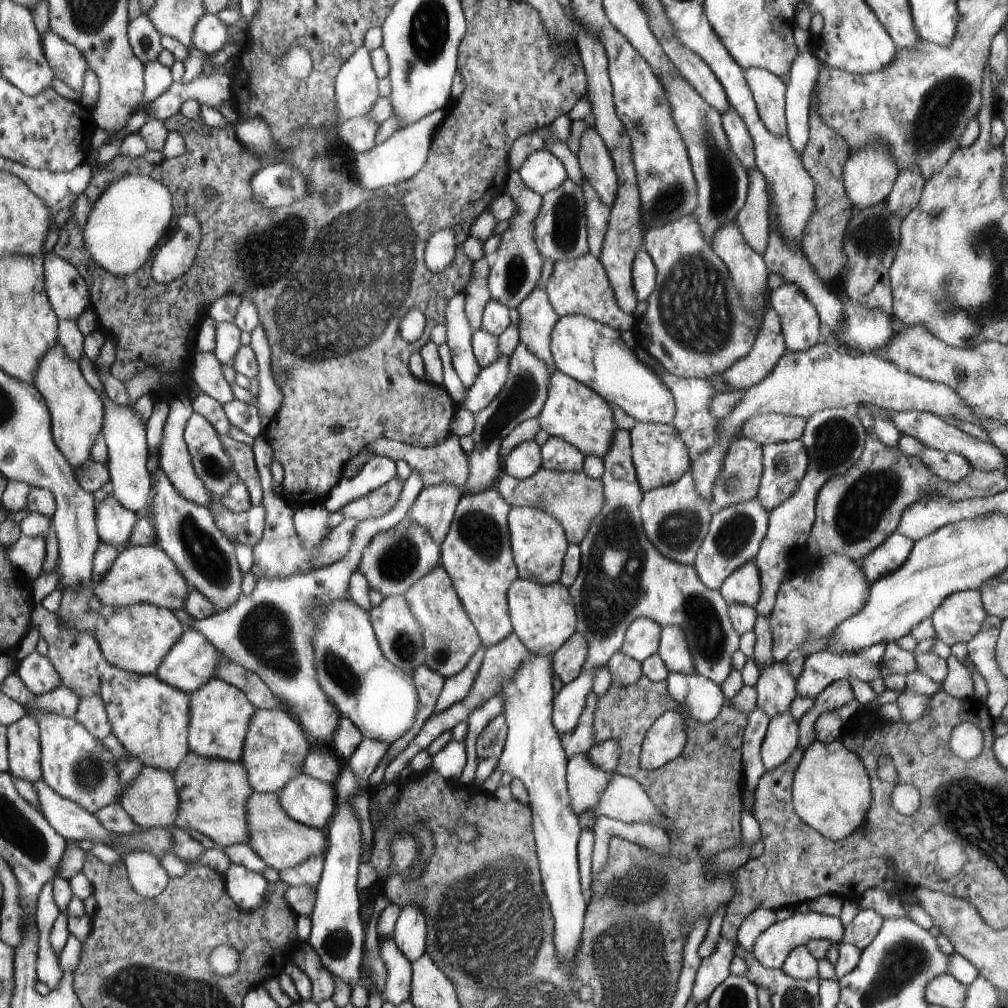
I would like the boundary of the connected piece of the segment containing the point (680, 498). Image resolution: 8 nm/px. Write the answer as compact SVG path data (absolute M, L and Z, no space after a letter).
M688 469L676 482L646 491L639 507L652 546L666 558L693 566L700 545L708 534L712 512L709 504L697 493L692 471Z

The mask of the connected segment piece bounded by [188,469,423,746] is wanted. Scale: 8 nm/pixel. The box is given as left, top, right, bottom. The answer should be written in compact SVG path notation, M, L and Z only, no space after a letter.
M412 469L411 476L406 479L403 489L394 508L387 512L383 517L375 519L364 519L356 525L352 544L348 554L341 561L324 569L311 570L307 573L296 573L285 579L269 579L261 577L255 584L251 595L241 594L234 607L228 610L214 613L212 616L203 619L192 619L189 624L190 630L202 634L207 641L220 653L226 655L232 662L236 661L240 666L255 672L271 690L271 693L280 701L284 709L288 711L303 728L303 731L310 738L309 742L323 742L332 745L332 738L338 728L340 718L339 712L330 702L327 694L322 690L318 679L315 677L316 665L315 654L313 653L313 636L315 635L315 625L317 618L315 615L319 611L335 603L348 599L351 592L349 580L352 573L359 567L363 550L370 544L370 541L378 533L390 530L396 526L410 512L416 497L422 492L423 482L419 474Z

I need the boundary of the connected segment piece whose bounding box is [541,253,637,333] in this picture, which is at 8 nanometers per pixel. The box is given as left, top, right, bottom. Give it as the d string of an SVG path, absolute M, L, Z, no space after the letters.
M592 253L578 258L556 261L553 263L552 272L541 287L546 291L548 300L559 318L568 315L582 315L611 326L619 333L633 330L637 317L626 314L618 306L603 264Z

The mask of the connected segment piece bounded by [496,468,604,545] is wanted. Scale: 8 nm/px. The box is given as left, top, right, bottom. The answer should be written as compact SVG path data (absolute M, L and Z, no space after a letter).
M541 468L530 478L518 480L500 470L496 487L500 496L511 507L534 506L552 515L564 529L570 545L579 545L582 542L591 520L600 512L604 500L601 480L594 480L583 472L560 472Z

